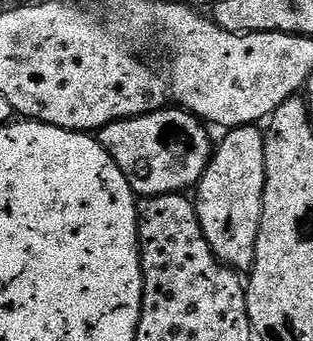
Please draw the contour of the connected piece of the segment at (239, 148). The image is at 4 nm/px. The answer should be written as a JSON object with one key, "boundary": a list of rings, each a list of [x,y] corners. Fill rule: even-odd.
{"boundary":[[[259,124],[255,125],[240,125],[236,129],[229,129],[223,134],[224,138],[219,138],[218,144],[215,146],[212,160],[209,161],[206,171],[200,177],[200,184],[195,186],[194,204],[196,207],[196,214],[200,220],[202,231],[206,235],[206,239],[210,243],[210,247],[214,251],[214,255],[219,259],[223,265],[229,265],[230,268],[237,271],[251,270],[254,263],[254,251],[258,243],[258,227],[262,219],[262,203],[264,202],[264,184],[266,183],[266,151],[264,150],[264,129]]]}

